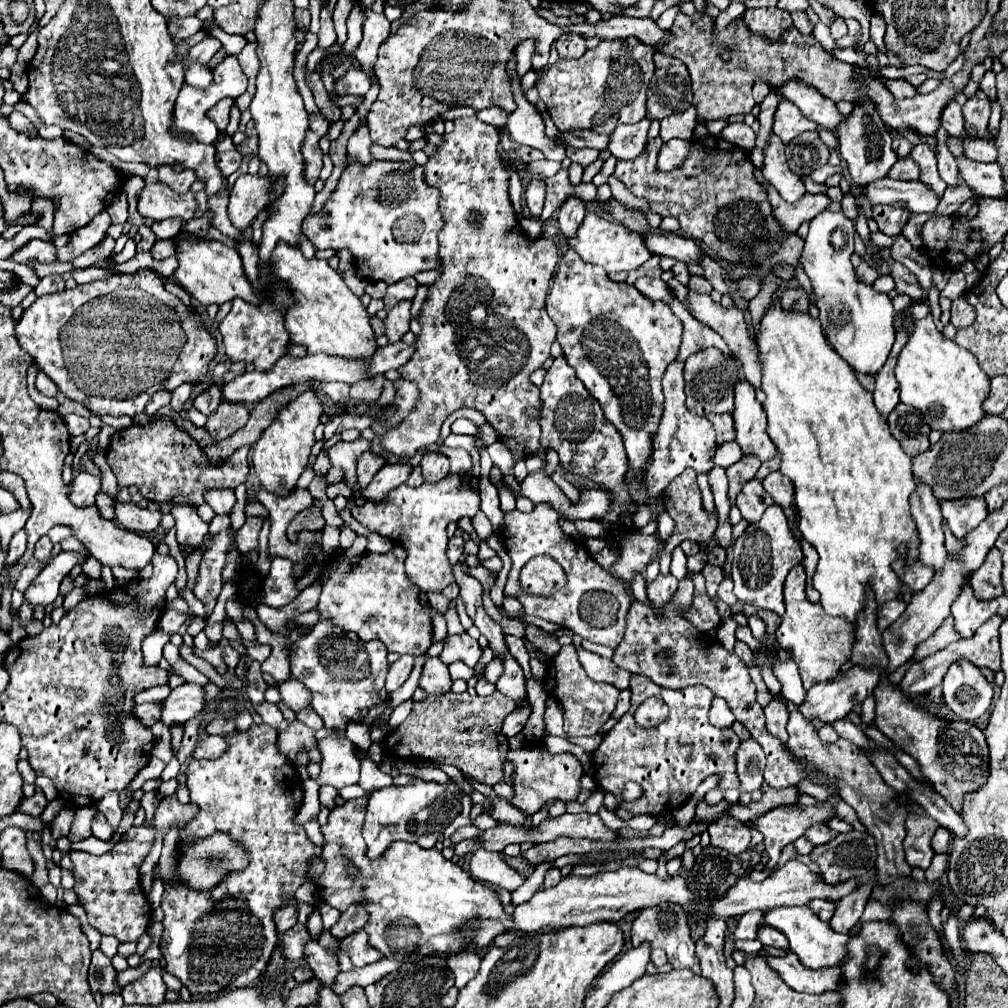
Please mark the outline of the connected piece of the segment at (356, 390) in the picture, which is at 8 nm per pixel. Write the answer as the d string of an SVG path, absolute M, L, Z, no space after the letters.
M377 374L371 379L361 380L350 386L350 396L355 400L375 401L383 390L384 374Z

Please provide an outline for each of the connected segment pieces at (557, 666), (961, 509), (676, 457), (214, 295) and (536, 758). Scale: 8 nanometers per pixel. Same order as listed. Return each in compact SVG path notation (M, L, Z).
M572 644L562 646L558 658L550 660L548 692L556 696L564 706L564 730L572 736L594 736L614 712L620 694L620 690L612 688L612 684L598 684L586 676L584 668L578 662L576 648Z
M982 498L944 500L940 506L944 514L944 526L948 526L956 538L964 538L988 516L988 508Z
M674 360L662 380L664 386L664 414L662 414L662 422L660 428L656 432L654 438L654 452L652 452L652 464L646 470L644 478L646 478L646 496L648 500L656 500L662 490L670 484L670 480L674 480L676 476L680 476L686 468L696 470L698 474L710 472L714 468L712 464L712 452L716 452L716 434L712 424L708 422L708 418L700 418L696 414L692 414L686 404L684 404L684 378L682 378L682 370L684 370L684 362Z
M182 232L182 240L176 242L178 246L178 270L174 278L178 284L200 304L224 304L232 302L234 298L242 298L248 304L260 304L260 296L252 290L250 282L244 276L244 268L240 264L240 254L236 248L228 248L222 242L204 242L196 240L192 234Z
M530 742L520 750L510 750L508 752L508 762L514 766L514 776L512 776L512 800L510 804L516 806L520 812L526 816L532 816L538 812L548 800L576 800L580 792L580 776L583 775L581 762L570 752L550 754L540 742Z

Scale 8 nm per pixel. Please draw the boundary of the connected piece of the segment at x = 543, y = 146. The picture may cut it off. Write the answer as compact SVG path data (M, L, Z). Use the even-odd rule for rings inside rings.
M512 58L508 64L508 74L512 76L512 90L514 90L514 100L518 104L516 112L512 112L508 116L508 132L512 136L514 142L524 144L524 146L532 146L538 148L540 152L544 152L544 156L548 160L556 160L562 162L564 160L564 148L560 144L556 144L554 140L546 138L544 134L544 122L536 110L534 104L530 104L524 96L524 92L520 90L520 80L516 78L516 60Z

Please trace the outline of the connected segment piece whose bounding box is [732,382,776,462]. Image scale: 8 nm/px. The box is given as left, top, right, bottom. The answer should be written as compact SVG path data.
M736 384L736 408L732 416L736 422L736 442L744 454L754 454L762 462L776 456L776 446L766 434L766 416L762 404L756 402L752 384Z

